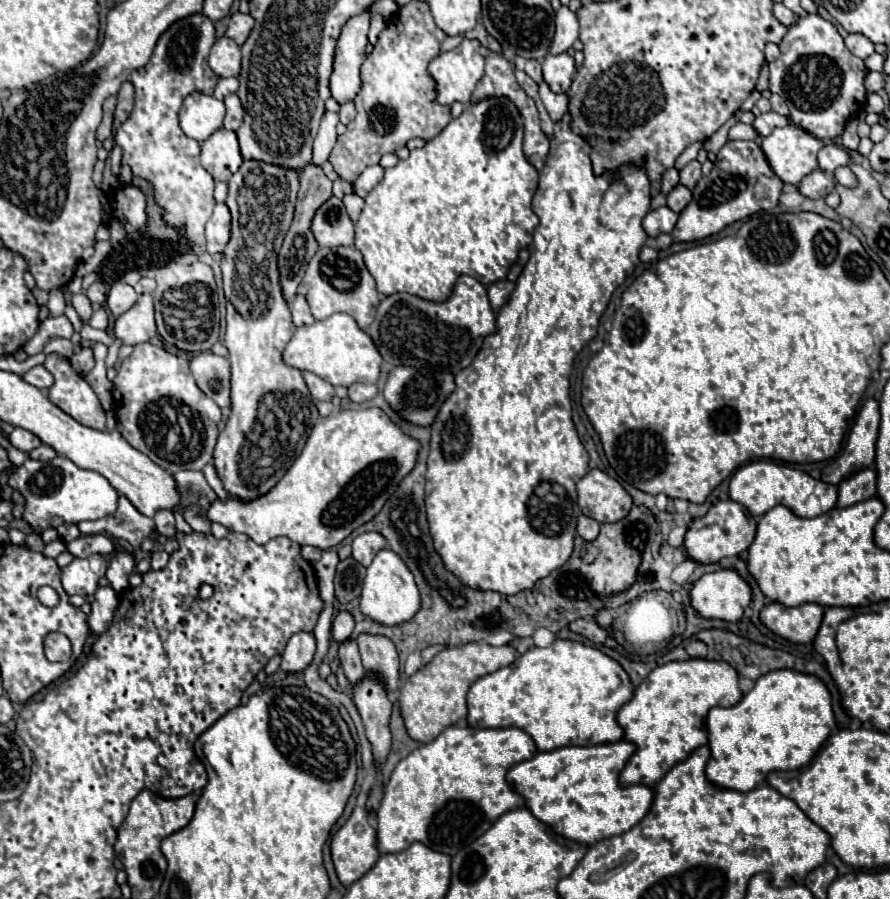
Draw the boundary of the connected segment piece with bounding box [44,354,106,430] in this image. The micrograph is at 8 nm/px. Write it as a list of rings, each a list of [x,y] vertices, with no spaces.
[[[48,354],[44,366],[54,376],[54,384],[48,388],[50,402],[54,402],[80,424],[94,430],[106,430],[106,414],[98,396],[84,376],[74,372],[68,358],[60,354]]]

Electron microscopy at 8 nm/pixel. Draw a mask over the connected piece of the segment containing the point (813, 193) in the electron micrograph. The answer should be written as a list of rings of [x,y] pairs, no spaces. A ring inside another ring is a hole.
[[[812,170],[806,178],[802,178],[802,182],[798,184],[800,194],[804,194],[806,198],[824,198],[826,194],[830,194],[834,190],[834,178],[828,176],[822,170]]]

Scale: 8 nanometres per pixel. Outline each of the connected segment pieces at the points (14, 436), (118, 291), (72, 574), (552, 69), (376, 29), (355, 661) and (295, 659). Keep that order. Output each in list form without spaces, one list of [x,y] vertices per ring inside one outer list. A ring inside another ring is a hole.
[[[14,428],[14,430],[10,432],[8,440],[10,440],[10,444],[12,444],[14,448],[18,448],[18,450],[22,450],[22,452],[30,452],[30,450],[34,450],[34,448],[38,448],[38,446],[42,444],[38,436],[34,436],[32,432],[28,432],[28,430],[24,430],[24,428]]]
[[[114,282],[110,292],[108,292],[108,300],[106,302],[108,302],[110,312],[118,318],[126,310],[130,310],[136,300],[138,300],[138,294],[136,294],[136,290],[132,286],[128,286],[126,282]]]
[[[102,554],[90,556],[90,558],[74,558],[72,564],[68,564],[62,570],[62,586],[68,596],[80,594],[80,596],[90,596],[98,588],[98,580],[106,572],[106,560]],[[98,558],[98,560],[92,560]],[[94,564],[98,568],[94,568]]]
[[[548,54],[544,58],[544,80],[552,92],[568,92],[574,78],[574,58],[568,54]]]
[[[372,16],[370,18],[370,34],[368,34],[368,40],[370,44],[374,44],[378,40],[378,34],[386,28],[386,20],[382,16]]]
[[[348,638],[348,640],[340,642],[340,644],[338,644],[338,654],[340,654],[340,662],[342,662],[342,668],[344,668],[344,674],[348,676],[348,680],[350,680],[352,684],[360,682],[360,680],[364,678],[366,670],[364,670],[364,666],[362,666],[356,640]]]
[[[300,630],[288,640],[288,646],[282,654],[282,670],[284,672],[304,670],[314,660],[314,652],[316,652],[314,632],[306,634],[304,630]]]

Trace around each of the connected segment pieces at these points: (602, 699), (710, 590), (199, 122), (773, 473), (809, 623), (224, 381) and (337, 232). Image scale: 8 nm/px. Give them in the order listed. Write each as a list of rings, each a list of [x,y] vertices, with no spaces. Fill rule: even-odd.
[[[554,640],[546,648],[530,648],[518,656],[510,666],[476,680],[468,692],[468,726],[478,728],[506,728],[516,726],[530,734],[540,752],[558,746],[594,746],[618,742],[624,730],[616,722],[616,712],[632,698],[632,684],[624,668],[592,646],[570,640]]]
[[[736,570],[704,574],[690,588],[690,604],[706,620],[738,622],[750,600],[750,586]]]
[[[194,92],[184,100],[180,110],[180,128],[188,138],[204,142],[210,134],[214,134],[214,130],[222,128],[224,114],[226,108],[222,100]]]
[[[764,460],[750,462],[750,464],[738,468],[730,480],[728,494],[734,502],[742,504],[748,510],[748,514],[754,518],[760,514],[766,514],[766,510],[774,508],[776,504],[790,508],[800,518],[816,518],[818,514],[832,510],[836,506],[836,498],[838,498],[836,486],[814,480],[806,472],[800,472],[800,470],[794,470],[788,466],[780,466],[774,462],[764,462]]]
[[[768,602],[760,612],[760,622],[780,638],[786,638],[794,644],[806,644],[814,640],[822,616],[824,608],[818,604],[786,608],[778,602]]]
[[[200,352],[190,362],[198,388],[220,408],[230,406],[230,362],[212,352]]]
[[[332,196],[326,200],[314,220],[312,232],[320,246],[352,246],[354,244],[354,224],[346,214],[346,208],[340,198]]]

